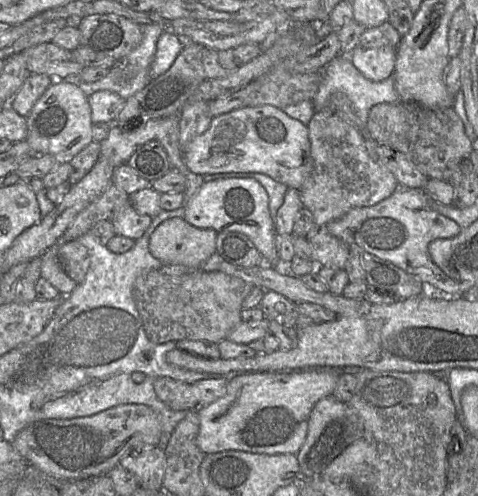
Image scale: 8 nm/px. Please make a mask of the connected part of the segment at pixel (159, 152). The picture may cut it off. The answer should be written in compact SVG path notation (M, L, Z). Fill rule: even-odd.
M151 140L139 147L127 164L151 183L171 170L166 151L157 140Z

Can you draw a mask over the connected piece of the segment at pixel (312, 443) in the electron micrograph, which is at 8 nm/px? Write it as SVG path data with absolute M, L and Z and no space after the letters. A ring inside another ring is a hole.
M333 395L320 399L311 411L305 441L296 453L300 479L320 478L327 466L363 434L363 421L346 403Z

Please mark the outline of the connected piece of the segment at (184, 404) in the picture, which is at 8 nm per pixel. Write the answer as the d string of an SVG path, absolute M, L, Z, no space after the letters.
M160 377L154 383L157 397L172 410L198 409L197 390L192 384Z

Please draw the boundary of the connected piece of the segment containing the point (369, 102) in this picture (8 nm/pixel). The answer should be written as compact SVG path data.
M338 55L322 68L322 81L317 94L312 100L314 109L316 111L325 110L331 95L336 92L344 93L351 100L358 119L358 129L364 139L372 139L367 127L370 109L377 104L400 101L392 76L379 82L371 81L353 65L349 55Z

